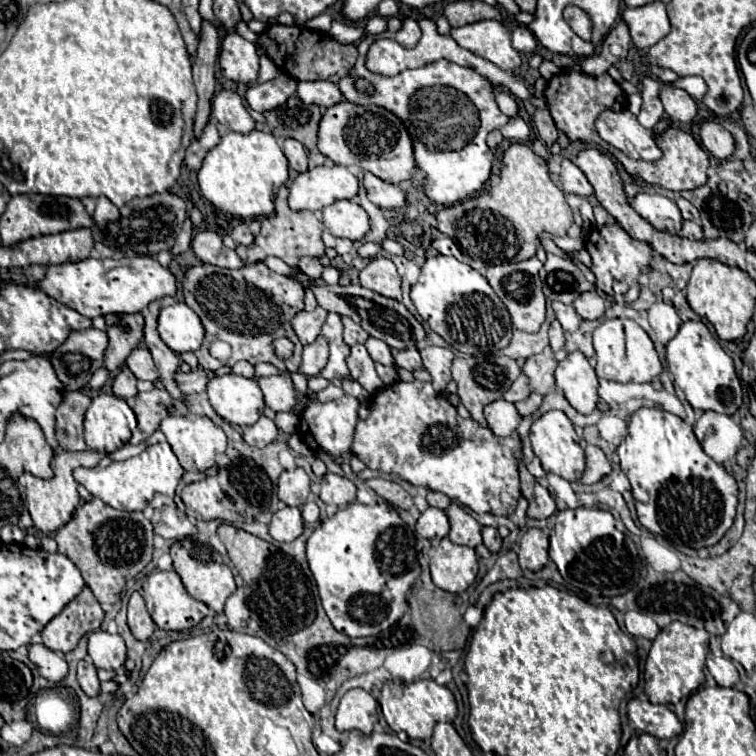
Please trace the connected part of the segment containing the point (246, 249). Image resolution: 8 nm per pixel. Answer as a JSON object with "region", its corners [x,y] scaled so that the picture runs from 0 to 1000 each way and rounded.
{"region":[[[373,246],[368,259],[365,259],[362,283],[354,286],[352,291],[347,291],[344,315],[331,325],[313,325],[311,332],[320,344],[328,344],[328,347],[344,347],[352,339],[368,339],[381,352],[392,354],[397,339],[418,339],[418,341],[423,341],[429,336],[431,325],[426,323],[426,302],[429,299],[415,286],[415,280],[410,280],[410,278],[399,278],[399,280],[384,278],[384,272],[381,272],[381,246]]]}

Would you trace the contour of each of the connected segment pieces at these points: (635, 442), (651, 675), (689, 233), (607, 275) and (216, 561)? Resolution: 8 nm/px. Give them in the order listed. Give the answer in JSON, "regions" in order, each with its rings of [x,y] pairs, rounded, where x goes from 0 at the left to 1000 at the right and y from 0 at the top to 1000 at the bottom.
{"regions":[[[[847,540],[836,548],[831,577],[815,594],[820,619],[836,640],[847,693],[892,722],[944,722],[966,698],[976,667],[968,627],[934,603],[915,566],[873,540]]],[[[889,823],[873,833],[873,839],[862,848],[852,881],[852,915],[862,931],[897,931],[902,921],[913,921],[931,905],[937,847],[939,841],[934,833],[921,833],[902,823]]],[[[905,294],[899,310],[902,310],[905,315],[913,315],[913,317],[929,317],[929,315],[931,315],[929,302],[926,302],[921,294]]],[[[815,292],[786,304],[780,317],[783,323],[775,323],[775,328],[783,328],[778,331],[778,336],[783,339],[783,360],[788,365],[788,381],[799,384],[804,392],[812,392],[810,384],[812,370],[825,373],[831,378],[831,386],[823,392],[823,397],[839,399],[847,389],[847,365],[862,349],[864,329],[856,321],[836,315]]],[[[251,712],[230,717],[225,725],[225,735],[230,741],[230,754],[241,765],[241,772],[249,780],[249,786],[262,796],[270,796],[283,810],[294,812],[296,796],[302,794],[302,788],[307,788],[312,783],[307,754],[296,746],[294,735],[278,720],[267,720],[267,717],[251,714]]]]}

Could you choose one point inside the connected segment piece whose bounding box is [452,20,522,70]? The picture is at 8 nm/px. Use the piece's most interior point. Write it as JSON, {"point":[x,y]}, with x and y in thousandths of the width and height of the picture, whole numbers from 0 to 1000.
{"point":[648,52]}

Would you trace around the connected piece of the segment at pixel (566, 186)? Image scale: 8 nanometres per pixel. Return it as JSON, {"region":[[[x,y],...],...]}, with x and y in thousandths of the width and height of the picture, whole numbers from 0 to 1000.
{"region":[[[749,209],[743,214],[741,241],[743,241],[743,251],[746,254],[757,254],[757,257],[765,257],[765,259],[783,259],[786,257],[786,249],[775,238],[772,228],[762,217],[749,212]]]}

